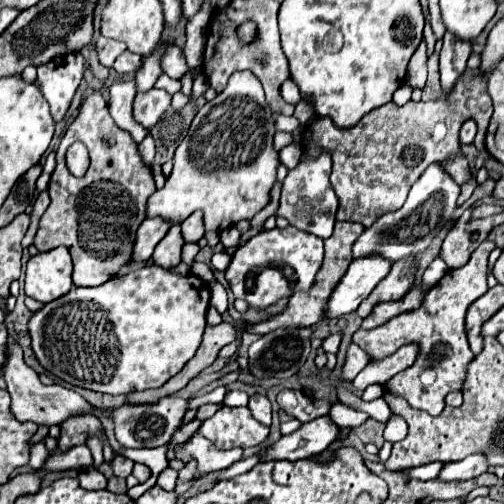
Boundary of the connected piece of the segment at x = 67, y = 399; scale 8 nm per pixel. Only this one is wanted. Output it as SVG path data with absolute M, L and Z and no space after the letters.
M8 339L8 351L6 351L6 365L4 365L4 379L8 385L8 393L12 397L12 413L16 415L18 421L34 421L38 425L60 425L62 421L76 417L76 415L98 415L100 409L94 409L82 395L78 395L72 389L66 389L62 385L54 385L54 387L46 387L40 383L38 375L34 369L30 369L24 363L24 353L22 347L14 341Z

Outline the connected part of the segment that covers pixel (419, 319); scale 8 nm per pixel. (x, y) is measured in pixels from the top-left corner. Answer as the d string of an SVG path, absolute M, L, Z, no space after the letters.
M484 241L470 257L470 261L464 267L450 269L446 275L426 293L422 305L414 311L400 313L392 319L388 319L384 325L374 329L358 329L352 335L352 341L360 345L370 361L382 361L386 355L392 355L398 347L416 343L420 347L418 357L412 367L404 369L402 373L396 373L392 379L386 381L384 389L392 395L404 397L410 407L428 411L430 415L438 415L444 409L444 397L450 391L458 391L464 381L464 369L468 361L472 361L474 353L468 347L466 331L464 331L464 315L472 301L476 301L480 295L486 293L486 265L488 255L496 245L492 241Z

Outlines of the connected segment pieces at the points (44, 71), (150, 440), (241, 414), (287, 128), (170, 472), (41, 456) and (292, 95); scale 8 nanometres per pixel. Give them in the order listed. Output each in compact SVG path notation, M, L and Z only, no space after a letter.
M68 53L38 67L38 87L50 103L52 119L60 123L84 79L82 53Z
M170 395L170 397L162 397L158 403L144 403L144 405L124 403L110 411L110 419L114 421L116 427L116 439L124 447L138 449L138 447L160 447L168 443L174 431L180 427L184 413L186 413L186 399Z
M220 407L214 417L206 419L198 433L210 439L218 449L232 449L232 447L254 447L260 445L270 429L260 425L248 407Z
M277 115L276 117L276 130L292 133L297 127L300 126L299 121L294 116Z
M166 467L166 469L158 475L156 483L158 483L162 489L174 489L174 485L176 485L176 477L178 477L178 471L172 469L172 467Z
M44 439L30 445L30 461L28 461L28 465L30 465L32 469L40 469L40 465L44 463L46 457L48 457L48 449L46 449L46 445L44 445Z
M286 79L284 81L284 85L282 85L282 97L288 101L288 103L292 103L292 105L296 105L302 97L300 97L300 91L296 89L296 83L292 81L292 79Z

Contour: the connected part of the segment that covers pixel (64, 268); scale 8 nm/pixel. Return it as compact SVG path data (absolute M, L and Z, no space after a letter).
M56 247L30 257L26 265L26 295L40 303L62 297L72 287L72 259L66 247Z

